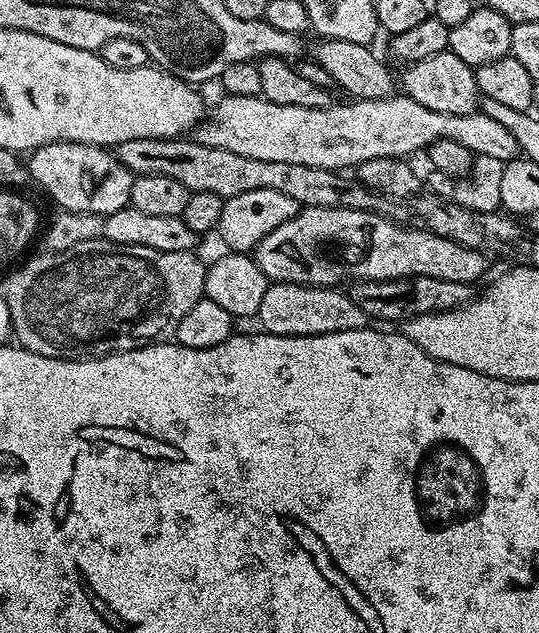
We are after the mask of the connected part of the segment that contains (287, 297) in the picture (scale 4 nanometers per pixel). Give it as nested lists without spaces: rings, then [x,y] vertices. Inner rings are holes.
[[[270,282],[267,293],[255,316],[261,322],[260,330],[266,335],[322,335],[339,333],[347,329],[363,329],[367,326],[367,316],[359,305],[344,290],[336,287],[308,287],[294,283]]]

